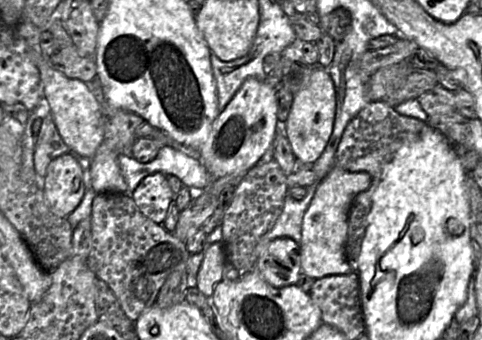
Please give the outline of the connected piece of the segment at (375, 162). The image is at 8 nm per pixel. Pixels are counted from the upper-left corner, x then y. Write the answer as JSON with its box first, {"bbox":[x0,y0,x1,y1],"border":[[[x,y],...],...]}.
{"bbox":[334,102,428,178],"border":[[[370,102],[346,126],[338,145],[334,167],[348,172],[366,172],[379,178],[399,150],[416,141],[428,124],[397,113],[386,102]]]}

